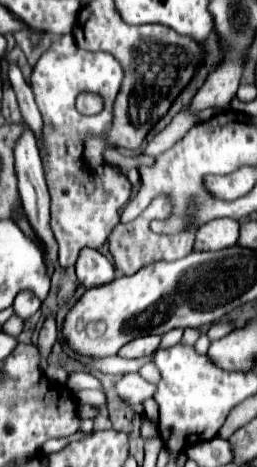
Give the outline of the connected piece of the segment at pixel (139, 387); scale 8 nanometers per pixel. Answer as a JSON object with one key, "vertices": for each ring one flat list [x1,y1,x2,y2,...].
{"vertices":[[129,373,117,383,117,393,129,405,137,405,155,395,155,385,145,381,139,373]]}

